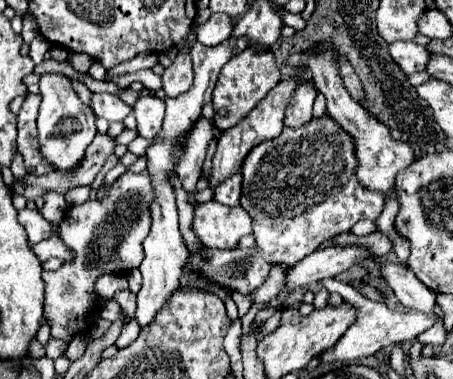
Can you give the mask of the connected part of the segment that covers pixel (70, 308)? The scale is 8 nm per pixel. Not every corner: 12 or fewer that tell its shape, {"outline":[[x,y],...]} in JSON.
{"outline":[[148,172],[68,208],[76,252],[42,272],[52,336],[88,330],[94,280],[130,272],[148,236]]}

